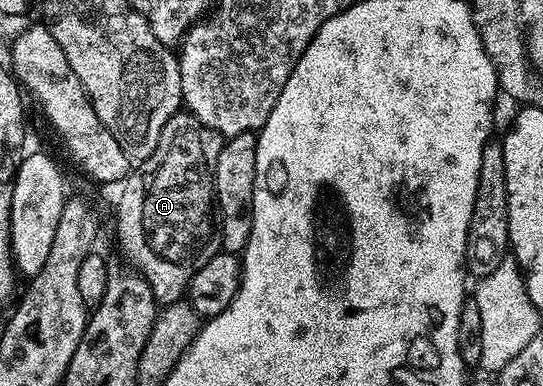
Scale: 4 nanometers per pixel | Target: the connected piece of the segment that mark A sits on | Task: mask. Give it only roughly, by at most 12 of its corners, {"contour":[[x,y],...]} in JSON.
{"contour":[[179,111],[120,186],[117,235],[158,306],[222,252],[223,138]]}

